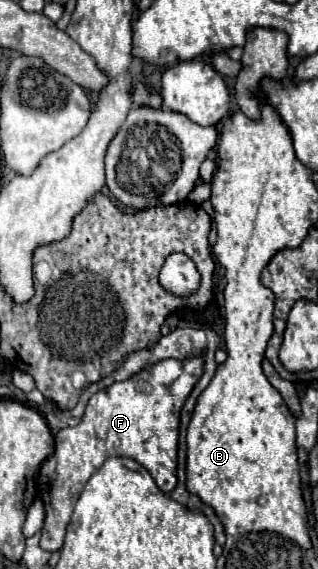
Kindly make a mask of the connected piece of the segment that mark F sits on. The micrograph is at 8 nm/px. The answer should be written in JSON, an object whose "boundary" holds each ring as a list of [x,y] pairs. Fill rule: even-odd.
{"boundary":[[[204,357],[158,361],[126,381],[118,381],[102,391],[96,391],[86,405],[82,421],[76,427],[58,431],[56,451],[40,467],[40,499],[46,507],[46,521],[40,539],[42,549],[58,551],[64,545],[72,509],[86,481],[108,457],[136,459],[150,471],[164,493],[170,493],[176,487],[180,411],[190,391],[202,377],[202,371]]]}

